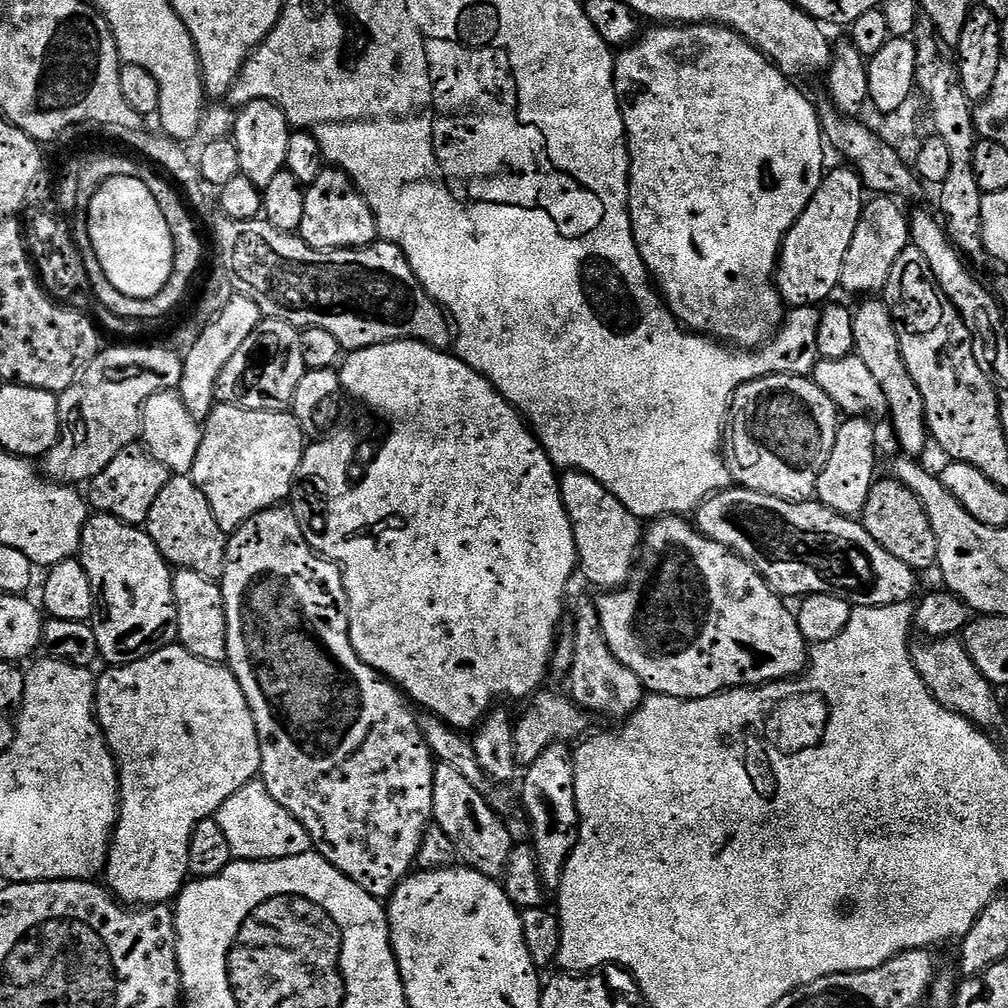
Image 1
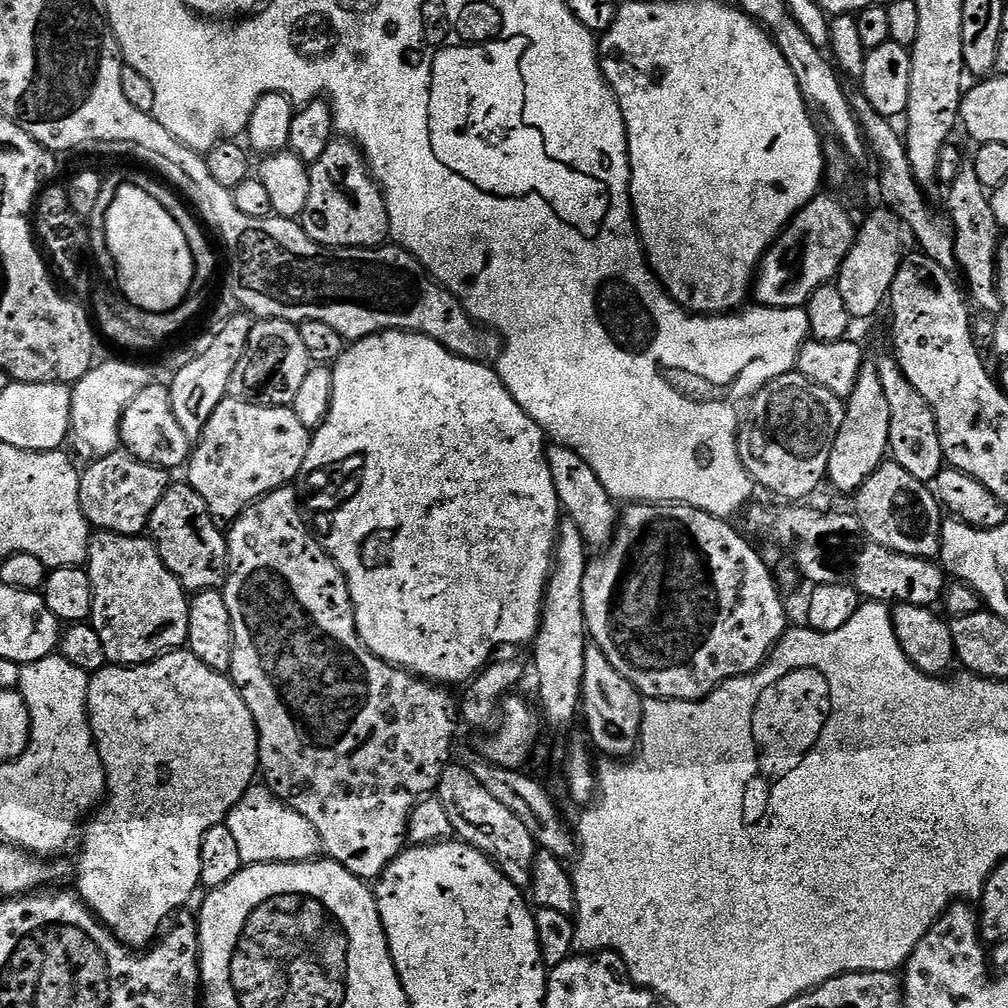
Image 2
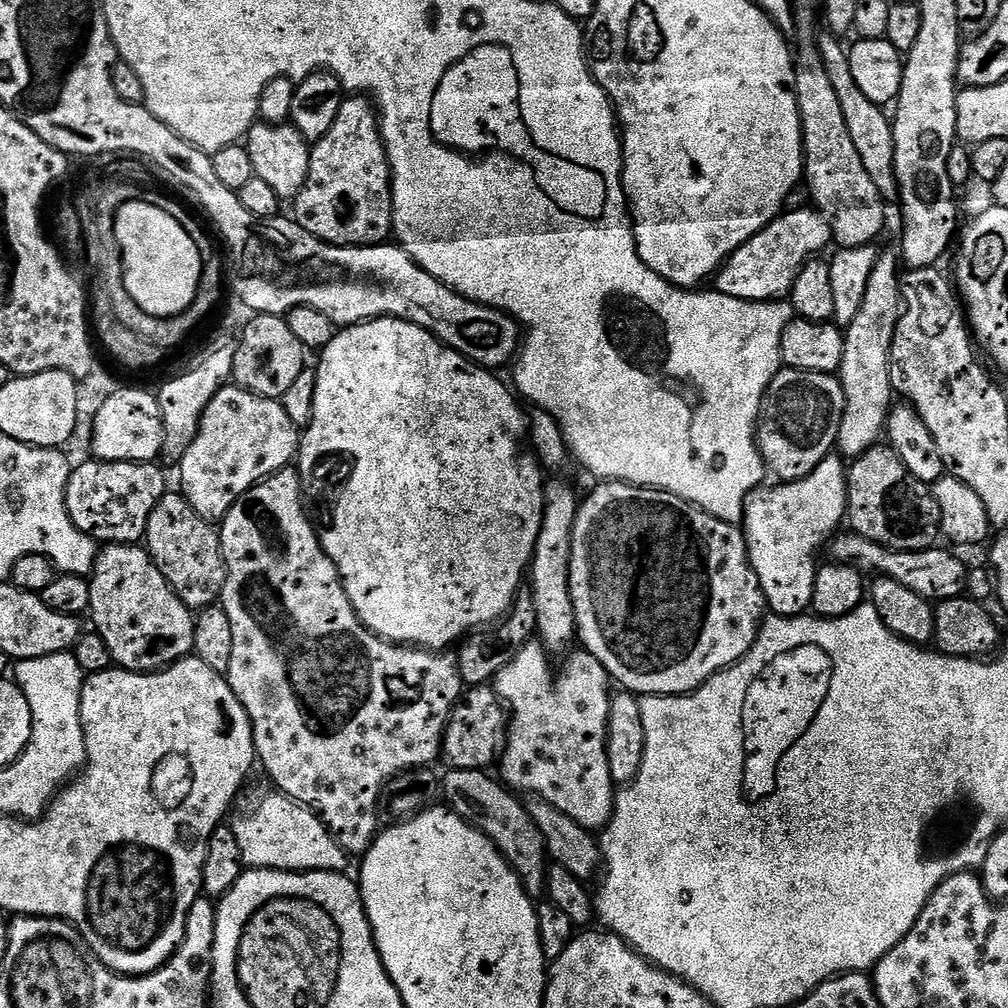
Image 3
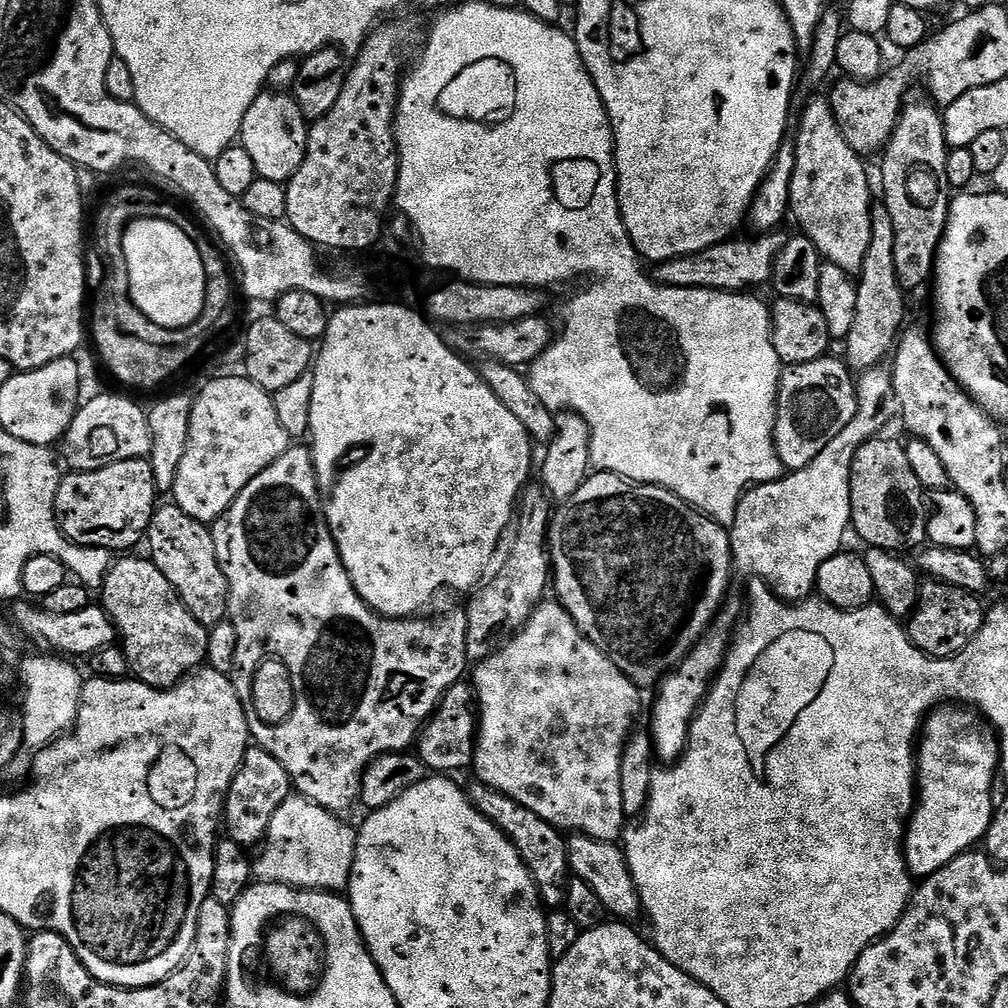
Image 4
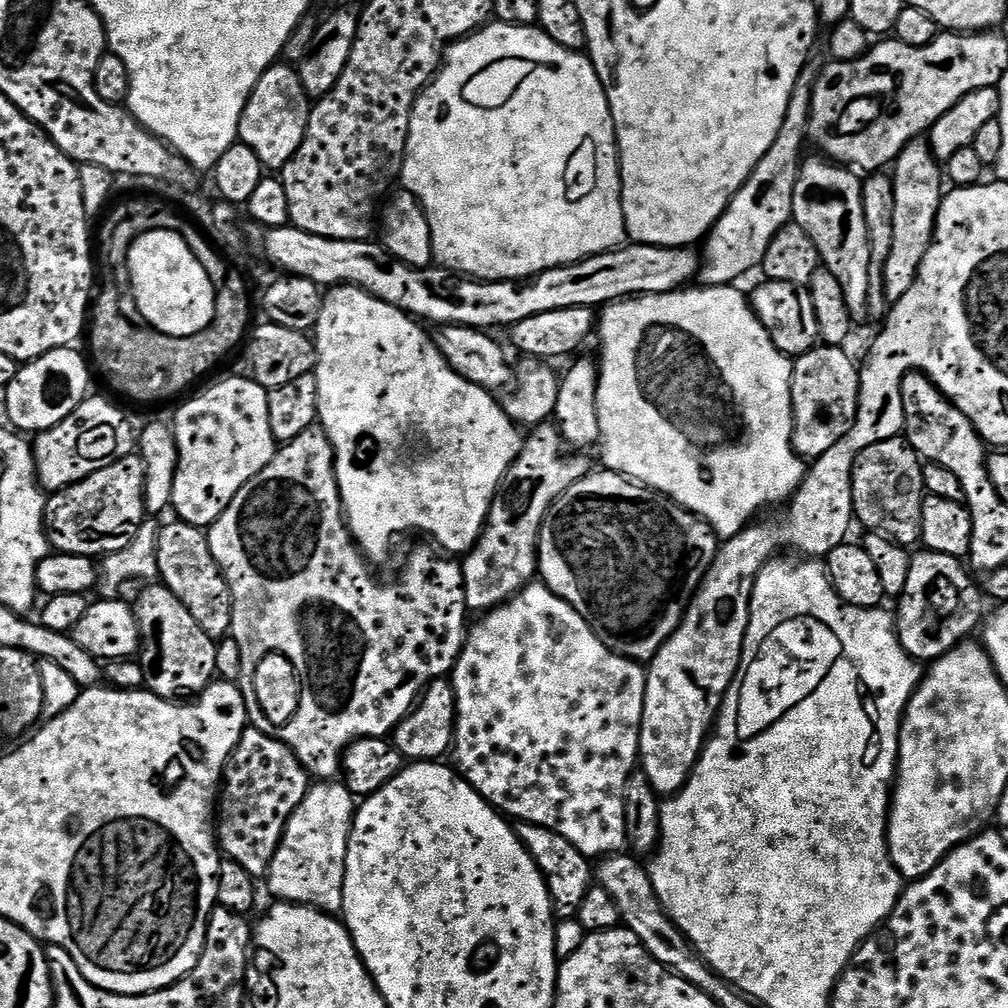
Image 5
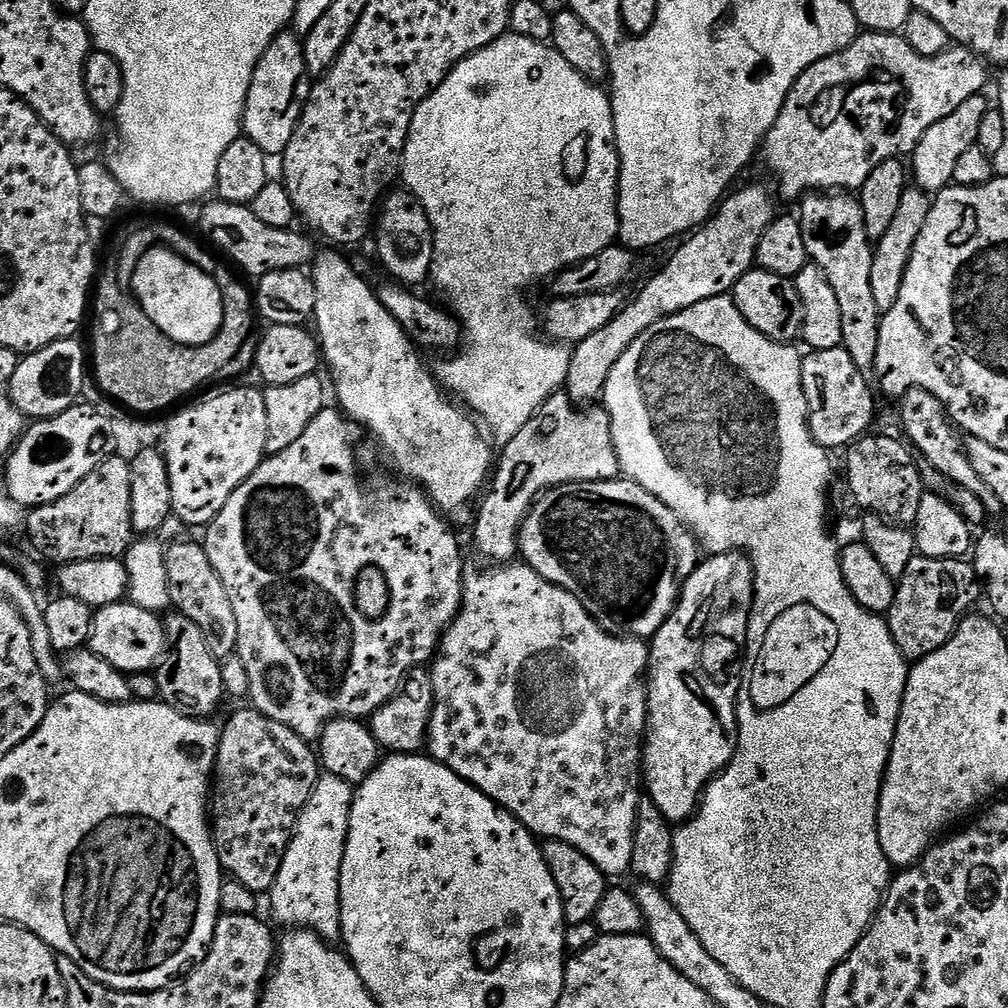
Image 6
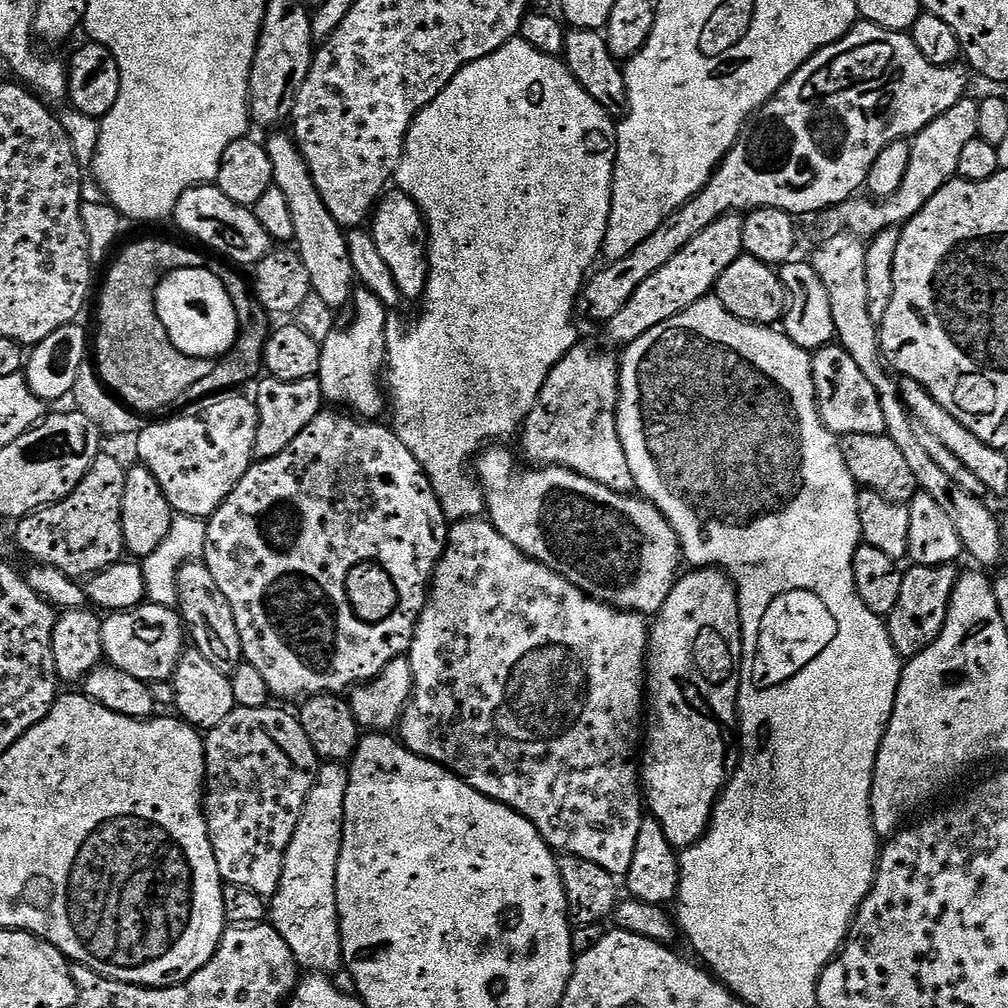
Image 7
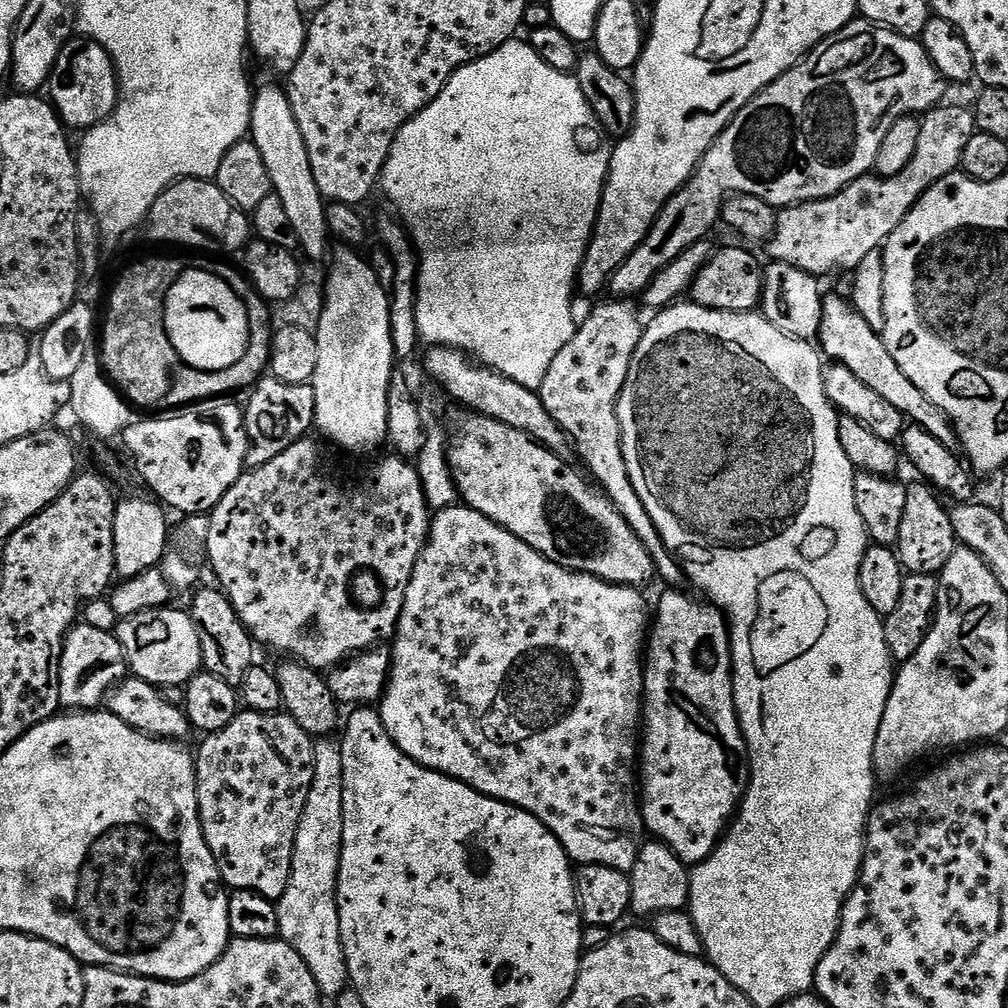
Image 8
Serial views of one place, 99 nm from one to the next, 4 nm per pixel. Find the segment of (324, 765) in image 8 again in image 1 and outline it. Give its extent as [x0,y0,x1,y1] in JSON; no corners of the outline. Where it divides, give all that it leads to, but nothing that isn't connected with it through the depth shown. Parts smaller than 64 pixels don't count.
[214,779,313,860]

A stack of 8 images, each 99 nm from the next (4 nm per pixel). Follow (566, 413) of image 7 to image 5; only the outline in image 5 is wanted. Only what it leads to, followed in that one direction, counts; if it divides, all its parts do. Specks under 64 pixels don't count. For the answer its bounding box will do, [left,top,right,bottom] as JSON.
[462,422,590,614]

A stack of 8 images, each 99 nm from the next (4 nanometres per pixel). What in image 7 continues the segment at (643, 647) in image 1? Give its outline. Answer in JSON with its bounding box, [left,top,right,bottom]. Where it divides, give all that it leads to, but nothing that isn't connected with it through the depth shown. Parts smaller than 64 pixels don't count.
[474,446,682,618]

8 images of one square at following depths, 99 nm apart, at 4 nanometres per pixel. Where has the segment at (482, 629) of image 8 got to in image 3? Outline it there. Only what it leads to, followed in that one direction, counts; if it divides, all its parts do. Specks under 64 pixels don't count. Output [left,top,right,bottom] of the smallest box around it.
[495,642,618,830]

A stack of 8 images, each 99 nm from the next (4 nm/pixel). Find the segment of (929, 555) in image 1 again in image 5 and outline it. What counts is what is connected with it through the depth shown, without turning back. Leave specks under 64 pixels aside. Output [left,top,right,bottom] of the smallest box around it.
[852,435,924,546]

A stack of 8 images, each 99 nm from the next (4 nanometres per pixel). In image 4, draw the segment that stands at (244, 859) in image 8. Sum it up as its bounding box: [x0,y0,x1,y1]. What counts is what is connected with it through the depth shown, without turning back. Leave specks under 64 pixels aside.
[222,747,293,850]

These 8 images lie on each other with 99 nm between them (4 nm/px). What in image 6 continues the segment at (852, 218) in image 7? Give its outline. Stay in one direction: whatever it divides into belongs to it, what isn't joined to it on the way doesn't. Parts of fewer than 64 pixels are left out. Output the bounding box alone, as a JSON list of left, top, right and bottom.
[910,94,990,194]

